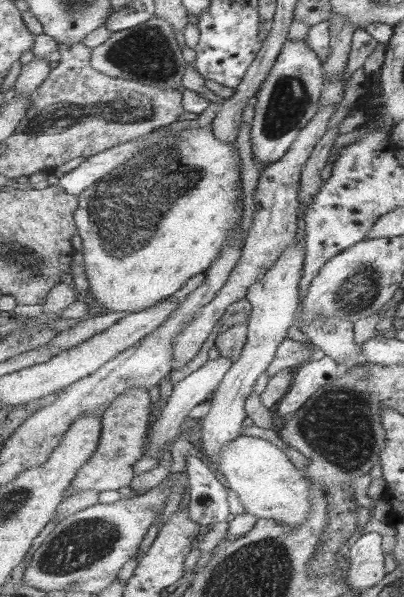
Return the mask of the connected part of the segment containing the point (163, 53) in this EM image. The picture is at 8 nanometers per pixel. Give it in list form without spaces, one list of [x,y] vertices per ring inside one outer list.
[[[154,16],[132,30],[118,31],[93,49],[91,65],[109,77],[136,81],[150,88],[173,89],[183,84],[187,63],[182,57],[180,34],[164,19]]]

